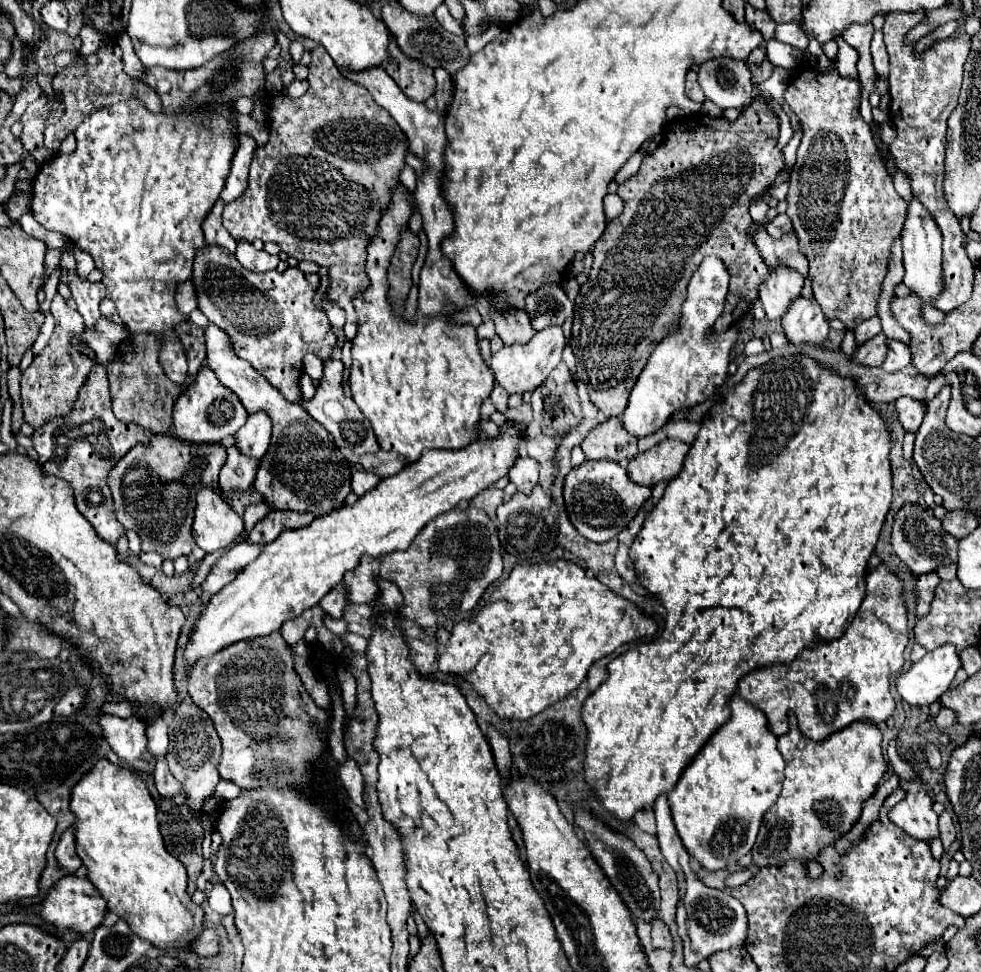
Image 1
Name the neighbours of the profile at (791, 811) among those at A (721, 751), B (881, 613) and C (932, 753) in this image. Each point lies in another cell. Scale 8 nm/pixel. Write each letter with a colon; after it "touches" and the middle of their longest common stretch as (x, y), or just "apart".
A: touches (778, 795)
B: touches (823, 738)
C: apart

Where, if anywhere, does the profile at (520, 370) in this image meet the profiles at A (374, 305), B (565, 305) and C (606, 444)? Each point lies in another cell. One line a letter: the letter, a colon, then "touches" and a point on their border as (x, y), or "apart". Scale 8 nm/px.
A: touches (490, 369)
B: touches (547, 326)
C: apart

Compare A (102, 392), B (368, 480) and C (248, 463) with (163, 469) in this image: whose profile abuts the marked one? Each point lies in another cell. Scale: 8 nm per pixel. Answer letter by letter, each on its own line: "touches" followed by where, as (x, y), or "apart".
A: touches (111, 490)
B: apart
C: touches (222, 467)

